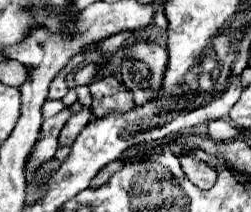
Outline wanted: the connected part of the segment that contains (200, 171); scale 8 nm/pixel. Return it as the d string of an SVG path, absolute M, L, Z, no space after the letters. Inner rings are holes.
M184 155L180 157L180 165L186 171L186 177L200 189L210 189L216 183L216 171L210 169L202 159Z

